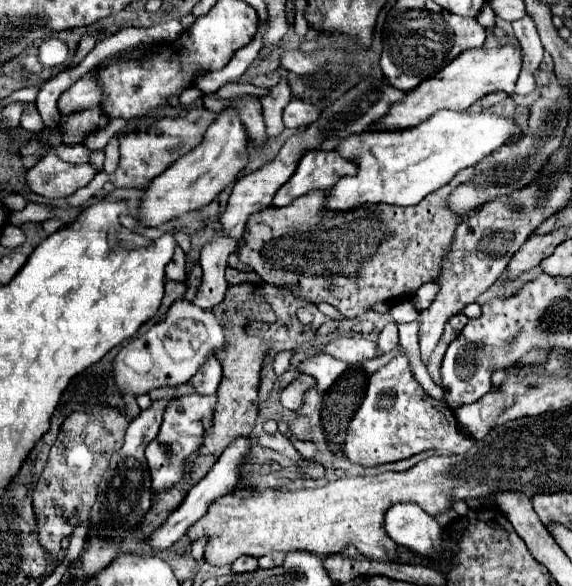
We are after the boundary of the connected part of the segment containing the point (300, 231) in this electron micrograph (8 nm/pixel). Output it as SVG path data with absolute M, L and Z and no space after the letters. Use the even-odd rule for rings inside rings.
M470 167L458 173L446 187L430 193L422 203L412 207L374 203L350 211L332 211L326 207L330 191L312 191L286 207L266 207L250 215L246 223L246 245L238 249L240 261L250 265L268 285L284 287L308 303L330 303L348 319L360 317L368 305L412 297L424 283L436 281L442 273L442 261L448 255L454 231L462 221L460 215L450 211L446 199L458 185L470 181L470 171L476 169Z

